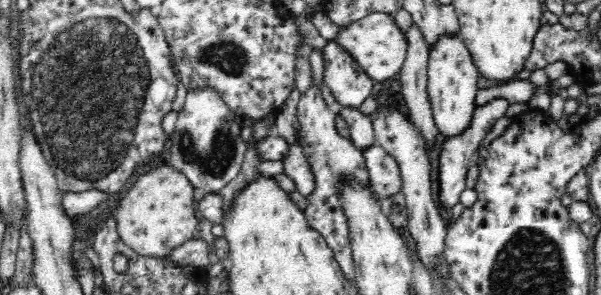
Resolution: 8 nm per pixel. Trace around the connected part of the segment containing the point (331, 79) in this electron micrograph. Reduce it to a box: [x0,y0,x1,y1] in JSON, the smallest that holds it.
[321,39,375,108]

